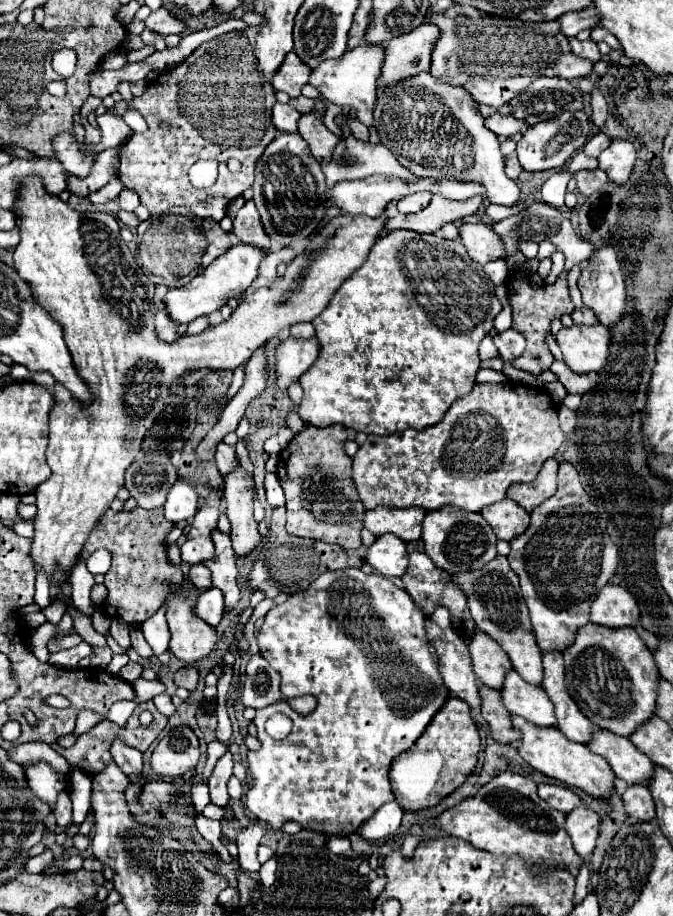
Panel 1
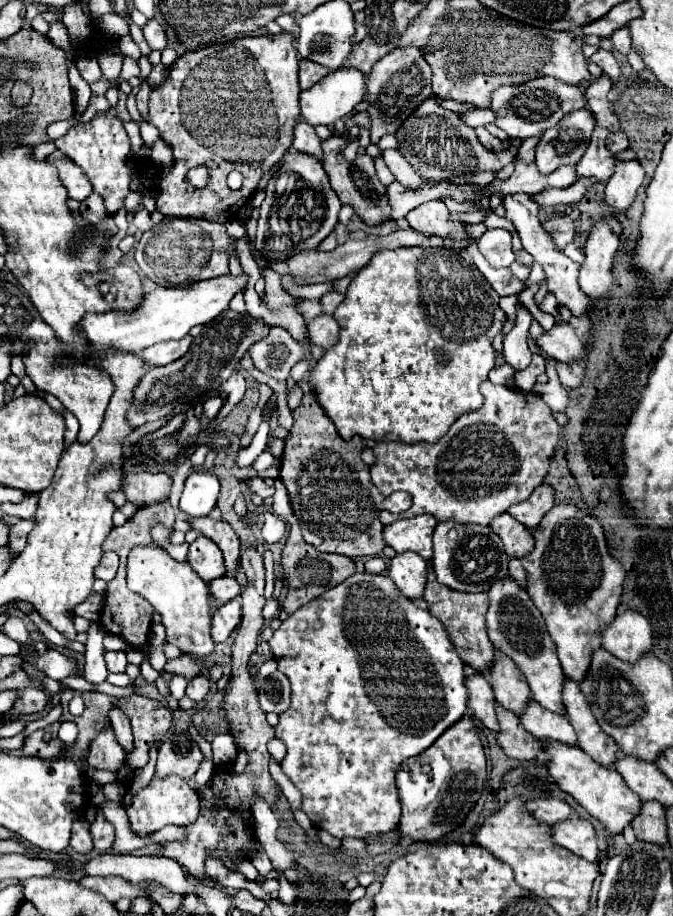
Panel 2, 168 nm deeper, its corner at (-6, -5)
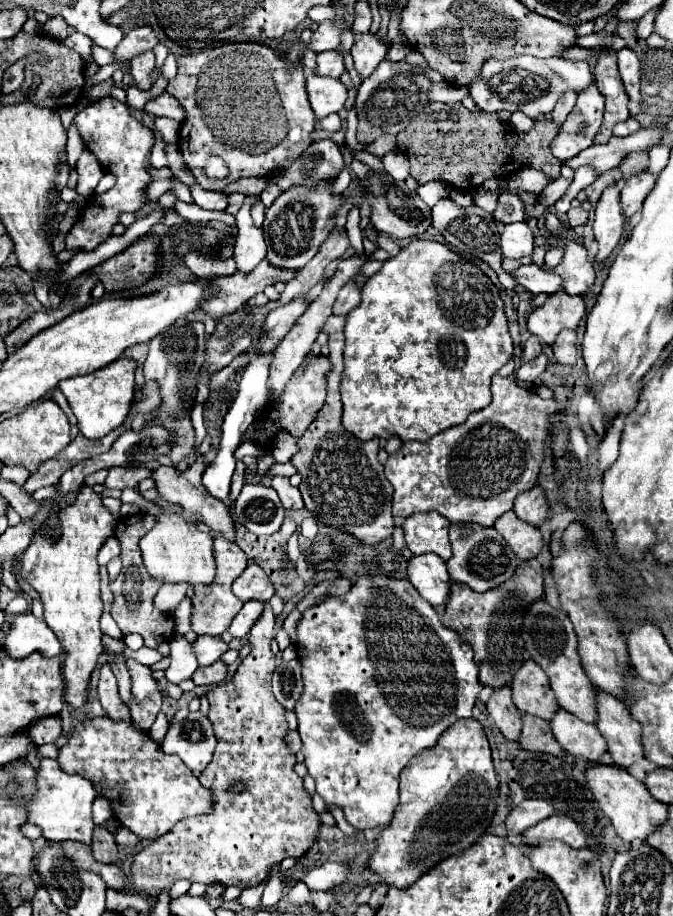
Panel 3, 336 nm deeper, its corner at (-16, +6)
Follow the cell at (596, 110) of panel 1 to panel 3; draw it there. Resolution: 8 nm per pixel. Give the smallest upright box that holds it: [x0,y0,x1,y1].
[620,153,648,179]

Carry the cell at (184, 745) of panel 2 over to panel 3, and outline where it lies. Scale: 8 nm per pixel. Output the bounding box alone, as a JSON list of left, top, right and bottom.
[162,711,216,773]

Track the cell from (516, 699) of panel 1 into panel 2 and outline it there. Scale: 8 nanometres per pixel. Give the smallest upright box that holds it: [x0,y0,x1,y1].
[520,700,576,744]

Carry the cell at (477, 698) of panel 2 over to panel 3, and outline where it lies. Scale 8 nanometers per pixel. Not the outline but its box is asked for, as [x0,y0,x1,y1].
[486,689,522,741]

